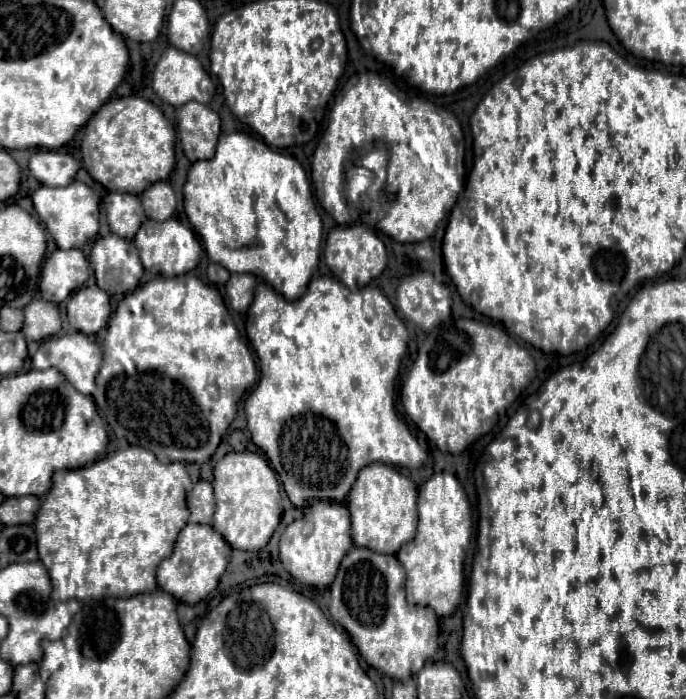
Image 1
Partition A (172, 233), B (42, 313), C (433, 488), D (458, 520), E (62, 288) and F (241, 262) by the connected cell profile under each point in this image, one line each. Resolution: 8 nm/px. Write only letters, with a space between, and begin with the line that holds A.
A
B
C D
E
F

